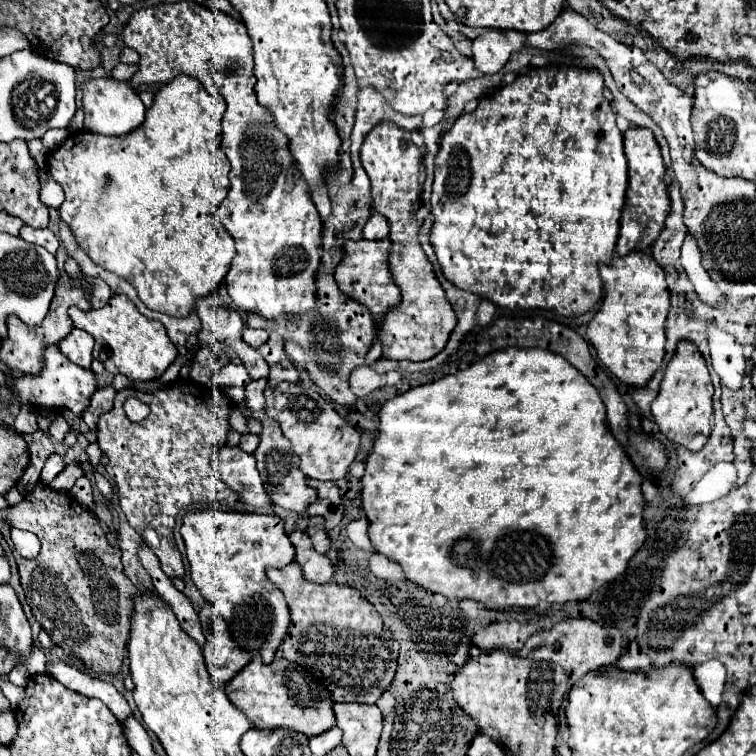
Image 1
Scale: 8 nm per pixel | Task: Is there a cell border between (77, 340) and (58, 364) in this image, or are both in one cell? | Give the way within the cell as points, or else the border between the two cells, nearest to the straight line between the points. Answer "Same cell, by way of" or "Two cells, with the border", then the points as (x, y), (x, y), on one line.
Two cells, with the border (58, 346), (60, 351), (70, 361), (84, 369), (91, 369)

